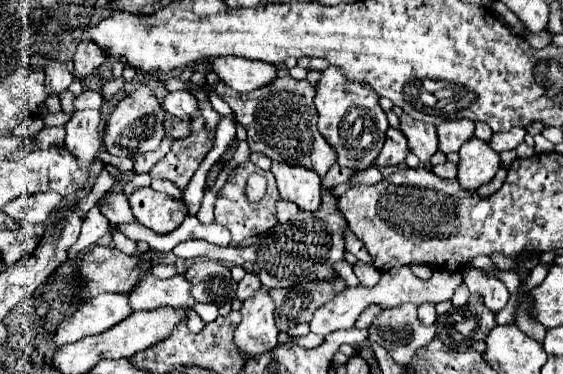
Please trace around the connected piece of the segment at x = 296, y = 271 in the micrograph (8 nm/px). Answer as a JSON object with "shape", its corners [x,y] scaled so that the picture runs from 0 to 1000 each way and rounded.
{"shape":[[[577,508],[567,567],[531,567],[528,578],[520,578],[520,588],[510,588],[506,599],[492,599],[449,658],[389,663],[361,642],[332,642],[314,652],[307,663],[307,679],[314,690],[375,690],[375,695],[432,711],[435,727],[456,733],[464,743],[464,759],[474,770],[517,770],[520,759],[552,754],[563,743],[584,749],[595,738],[588,717],[591,701],[609,695],[613,679],[609,610],[616,604],[616,594],[595,545],[599,529],[588,519],[588,508]]]}

